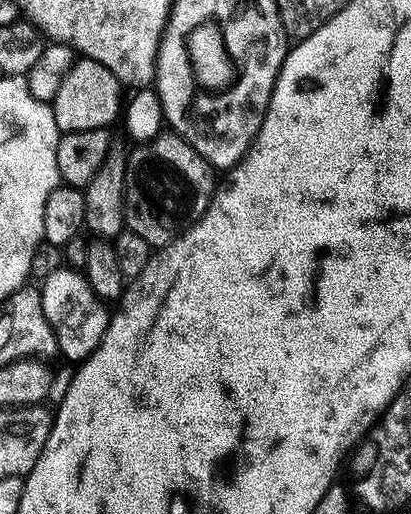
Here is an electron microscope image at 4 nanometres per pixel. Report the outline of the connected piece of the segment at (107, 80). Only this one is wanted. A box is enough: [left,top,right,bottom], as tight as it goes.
[50,56,122,134]

